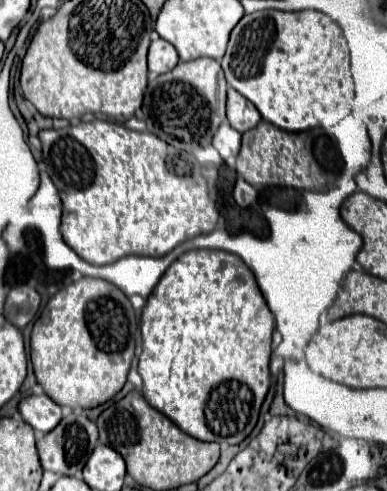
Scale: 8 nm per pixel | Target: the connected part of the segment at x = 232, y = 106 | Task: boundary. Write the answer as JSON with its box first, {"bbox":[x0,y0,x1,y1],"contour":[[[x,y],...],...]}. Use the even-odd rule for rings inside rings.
{"bbox":[226,87,262,133],"contour":[[[232,87],[228,89],[226,117],[228,117],[228,123],[240,133],[252,129],[262,119],[260,113],[256,113],[256,107],[246,97],[240,97],[240,93],[236,93],[236,89]]]}

